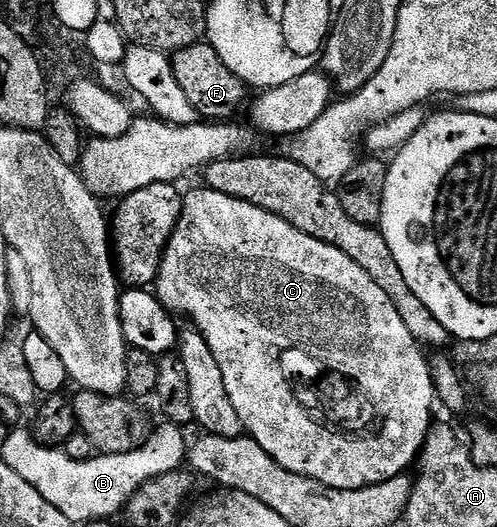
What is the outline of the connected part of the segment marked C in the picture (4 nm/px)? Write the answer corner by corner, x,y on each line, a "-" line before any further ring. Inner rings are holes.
198,186
184,193
181,217
161,259
161,269
155,281
155,295
170,313
182,312
193,319
190,320
192,327
201,333
207,346
211,346
211,354
215,354
215,362
219,362
219,370
223,370
223,386
227,388
231,406
235,406
235,414
241,419
242,429
248,439
256,442
268,456
275,458
283,470
291,470
291,474
323,482
323,486
331,486
335,490
359,490
363,486
375,486
402,475
406,471
405,467
409,463
410,467
418,459
434,423
435,393
430,361
424,356
426,353
422,345
411,338
411,330
407,330
403,318
399,318
395,302
387,298
387,294
371,279
371,274
359,266
359,262
351,262
351,258
347,258
347,254
343,254
343,250
334,244
319,242
319,238
311,238
311,234
295,230
291,222
283,222
283,218
251,202
243,202
239,198

